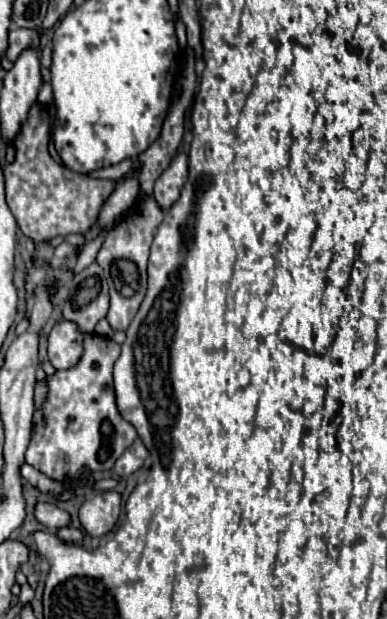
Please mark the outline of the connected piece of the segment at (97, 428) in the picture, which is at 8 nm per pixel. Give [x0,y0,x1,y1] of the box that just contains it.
[26,333,138,483]

